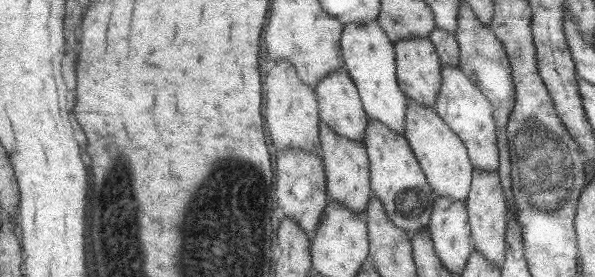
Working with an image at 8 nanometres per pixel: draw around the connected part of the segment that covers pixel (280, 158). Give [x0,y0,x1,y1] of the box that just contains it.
[275,148,327,239]

